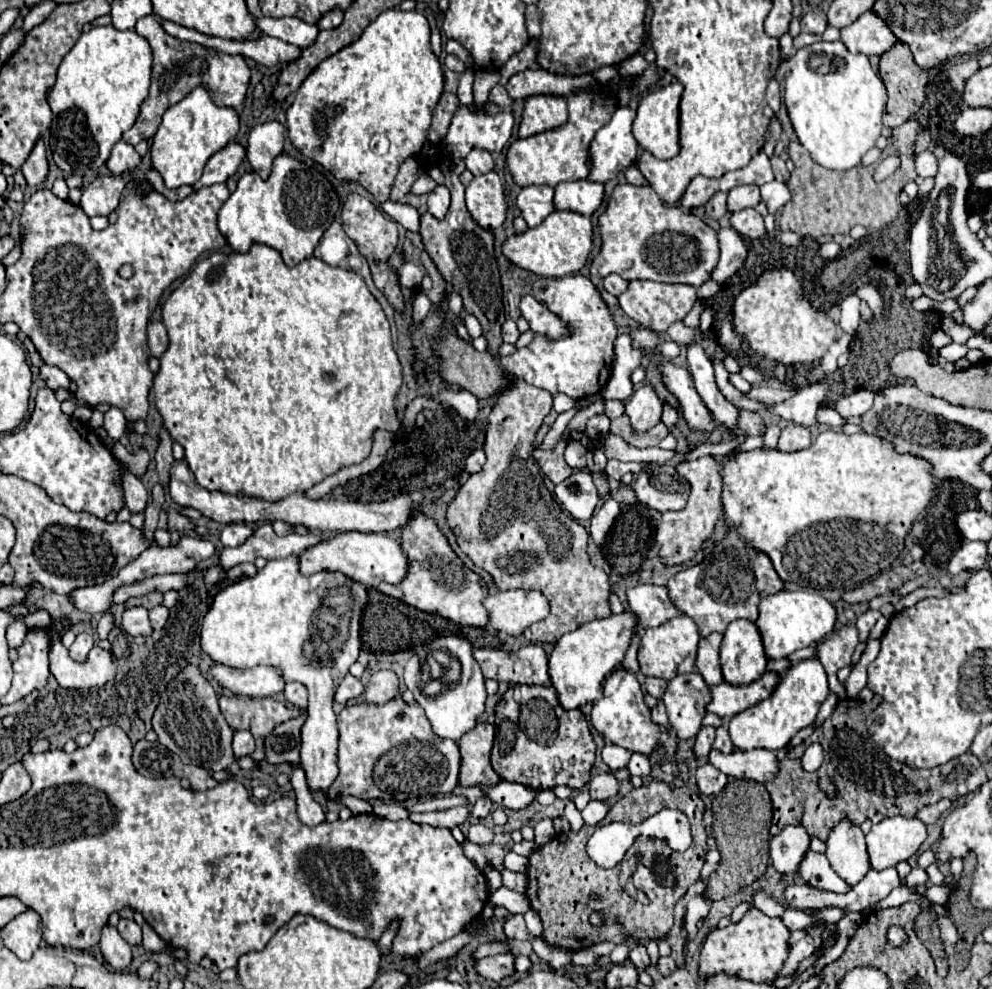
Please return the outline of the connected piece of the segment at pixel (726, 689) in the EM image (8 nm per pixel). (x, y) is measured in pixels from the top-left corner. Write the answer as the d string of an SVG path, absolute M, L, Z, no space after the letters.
M765 671L765 675L757 681L753 681L751 685L743 685L743 687L733 687L729 683L721 683L717 687L713 687L713 701L709 703L707 711L715 713L723 719L731 719L733 715L757 705L759 701L767 699L773 689L779 683L779 673L775 671Z

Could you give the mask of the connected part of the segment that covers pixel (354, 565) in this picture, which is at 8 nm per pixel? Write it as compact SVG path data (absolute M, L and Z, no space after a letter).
M339 533L335 537L323 539L317 545L305 549L299 555L299 573L309 577L319 571L341 571L345 577L363 583L365 587L377 587L381 581L399 583L407 571L407 559L401 545L381 533Z

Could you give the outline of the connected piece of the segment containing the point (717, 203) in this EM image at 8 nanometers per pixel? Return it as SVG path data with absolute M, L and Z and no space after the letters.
M717 193L717 195L713 195L713 199L705 205L705 213L707 213L711 219L719 221L719 219L727 213L725 199L727 199L727 195L725 195L725 193Z

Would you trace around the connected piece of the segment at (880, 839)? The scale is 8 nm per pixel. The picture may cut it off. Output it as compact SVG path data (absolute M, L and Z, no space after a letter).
M887 817L873 825L867 833L867 853L871 867L883 871L907 861L917 853L921 843L927 839L925 825L911 817Z

